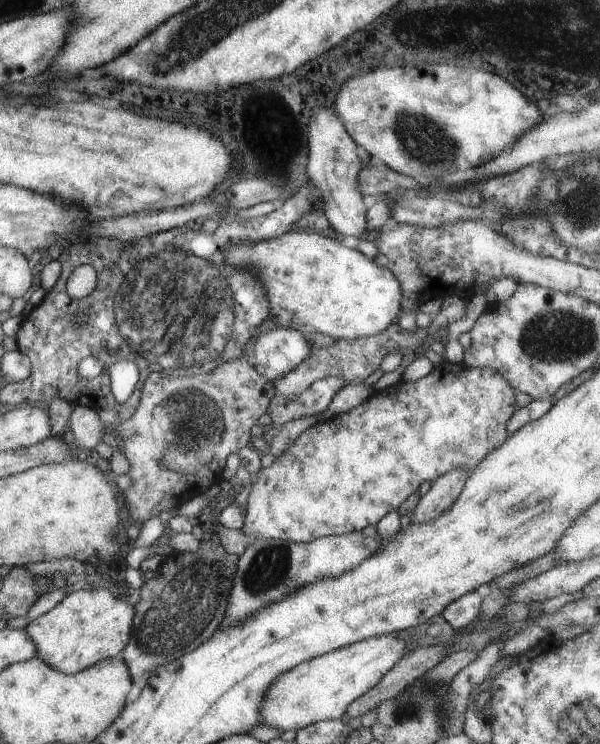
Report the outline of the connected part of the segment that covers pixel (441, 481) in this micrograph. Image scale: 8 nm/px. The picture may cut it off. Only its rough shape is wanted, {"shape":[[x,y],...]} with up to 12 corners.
{"shape":[[467,471],[435,478],[417,501],[410,522],[423,524],[445,512],[463,490]]}

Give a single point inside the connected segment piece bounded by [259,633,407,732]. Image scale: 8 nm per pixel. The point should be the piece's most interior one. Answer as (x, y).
(320, 688)

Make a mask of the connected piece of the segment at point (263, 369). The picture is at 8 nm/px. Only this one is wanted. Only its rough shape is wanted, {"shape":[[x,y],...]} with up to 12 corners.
{"shape":[[271,326],[256,337],[253,367],[281,378],[311,354],[307,336]]}

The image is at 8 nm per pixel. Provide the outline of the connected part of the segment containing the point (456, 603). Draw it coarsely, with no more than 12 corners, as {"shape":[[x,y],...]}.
{"shape":[[477,592],[450,602],[439,614],[453,630],[479,616]]}

